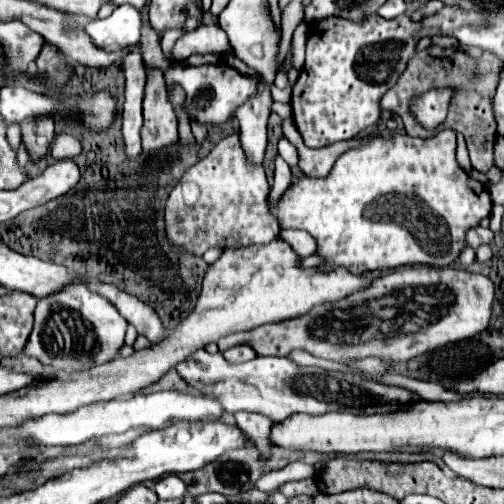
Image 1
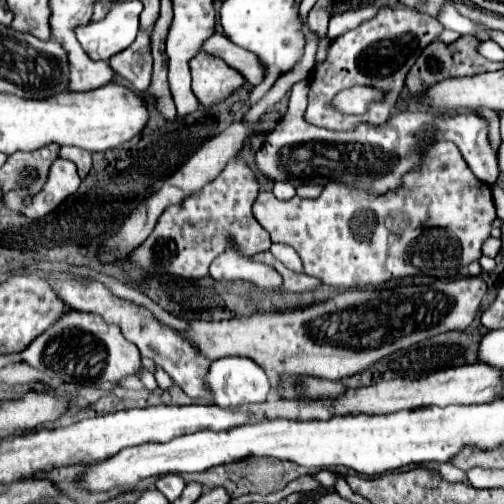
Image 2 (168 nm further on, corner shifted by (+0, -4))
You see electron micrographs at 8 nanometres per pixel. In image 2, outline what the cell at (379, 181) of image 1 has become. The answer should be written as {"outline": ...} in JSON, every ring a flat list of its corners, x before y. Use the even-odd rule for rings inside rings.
{"outline":[[433,142,423,154,423,164,419,166,419,170,415,170,415,172,411,172,403,178,403,188,391,190,383,196,371,196,369,192,363,192,359,188,347,188,343,184,327,184,325,190,321,192,321,196,315,198,315,200,303,200,299,196,295,196,291,200,277,200,271,192,259,192,257,200,253,202,253,214,255,214,255,220,269,232,271,242,289,244,291,248,295,248,295,252,299,254,299,258,303,262,305,274,319,278,323,284,337,286,337,288,365,288,365,286,377,288,377,286,381,286,389,280,405,278,405,276,433,276,433,278,453,280,453,278,459,276,459,272,463,268,467,268,471,262,481,258,481,246,489,238,491,228,493,228,493,220,497,218,491,188,487,184,483,184,479,178,475,178,475,174,467,168,467,162,463,160,461,152,455,150,455,144,451,144,451,142]]}

